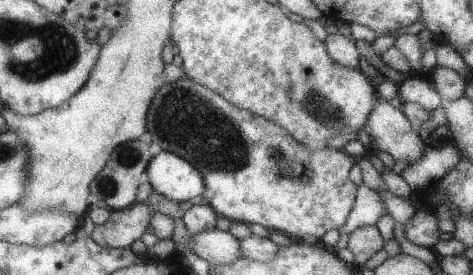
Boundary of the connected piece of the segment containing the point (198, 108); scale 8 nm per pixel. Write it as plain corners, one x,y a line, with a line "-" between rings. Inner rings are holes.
188,76
164,83
156,91
146,112
146,129
151,142
162,151
182,157
198,170
205,187
212,191
207,204
230,221
258,224
301,241
304,235
321,238
329,229
339,230
354,205
357,185
348,179
354,157
342,149
306,149
272,121
237,108

